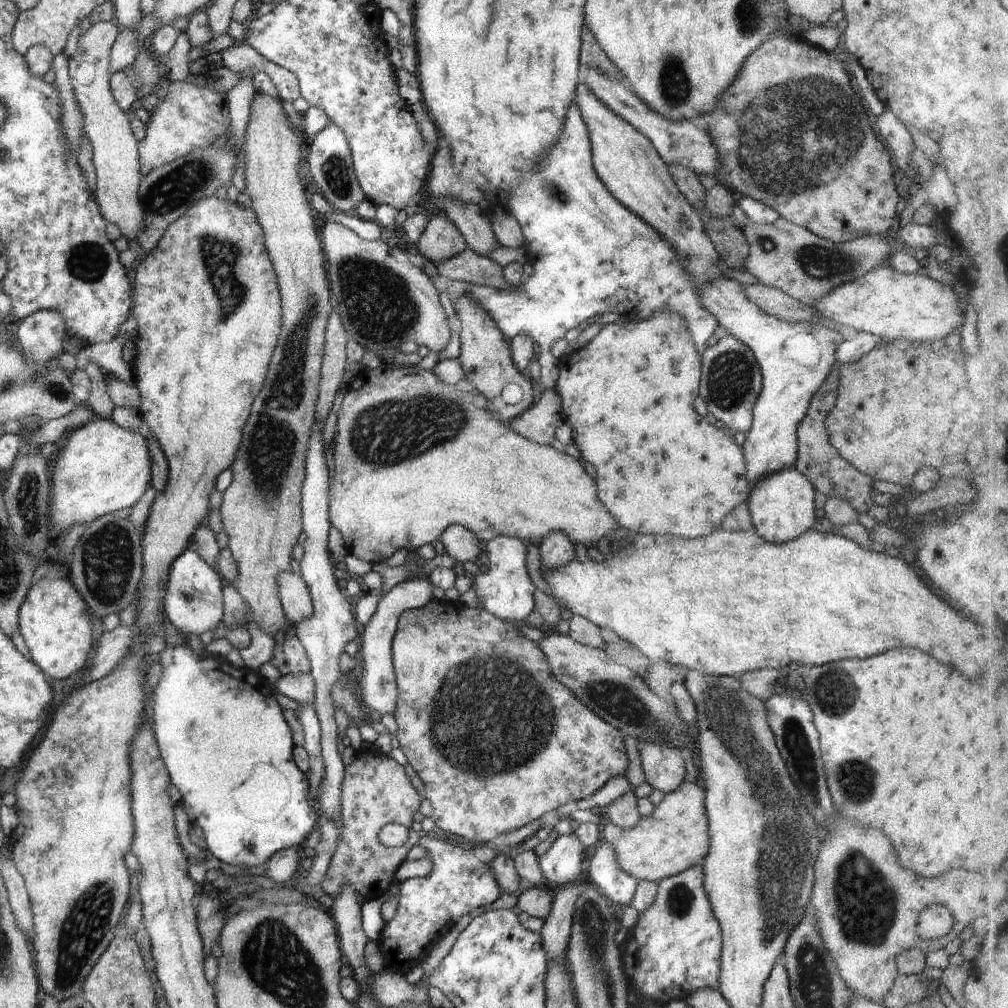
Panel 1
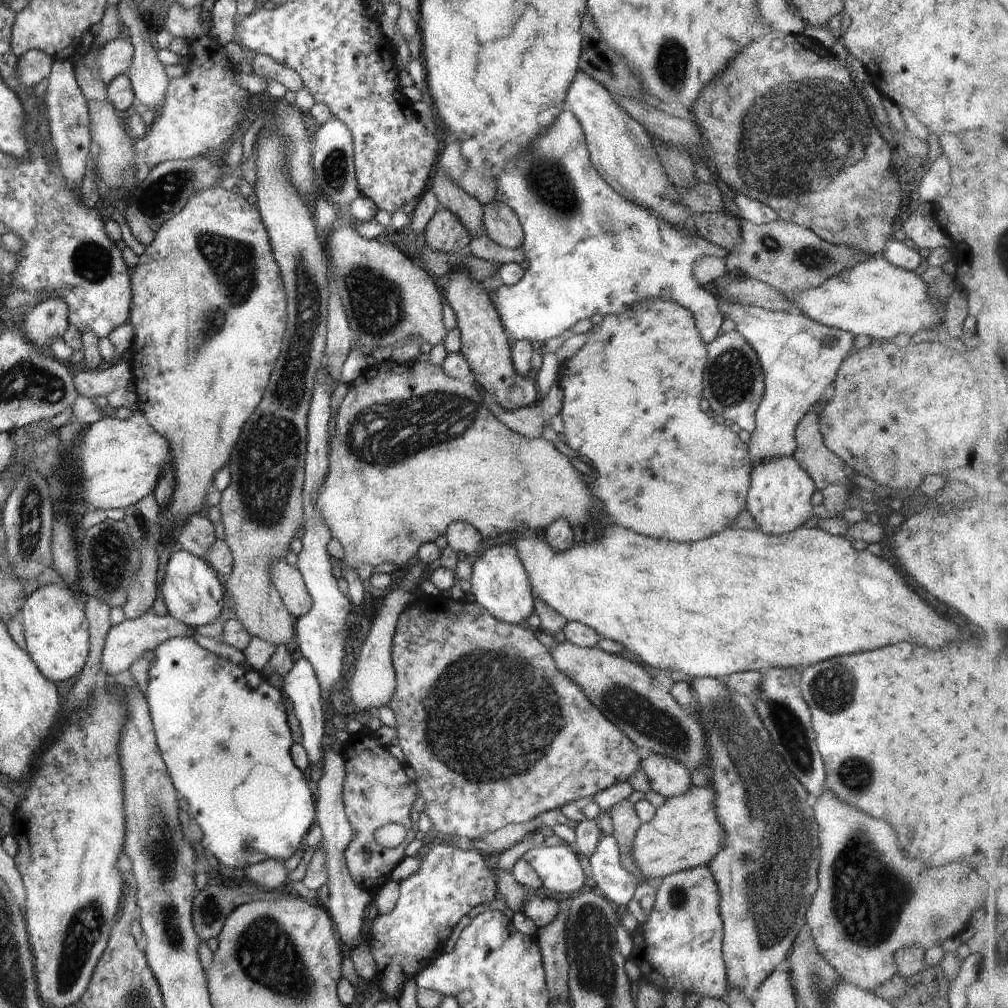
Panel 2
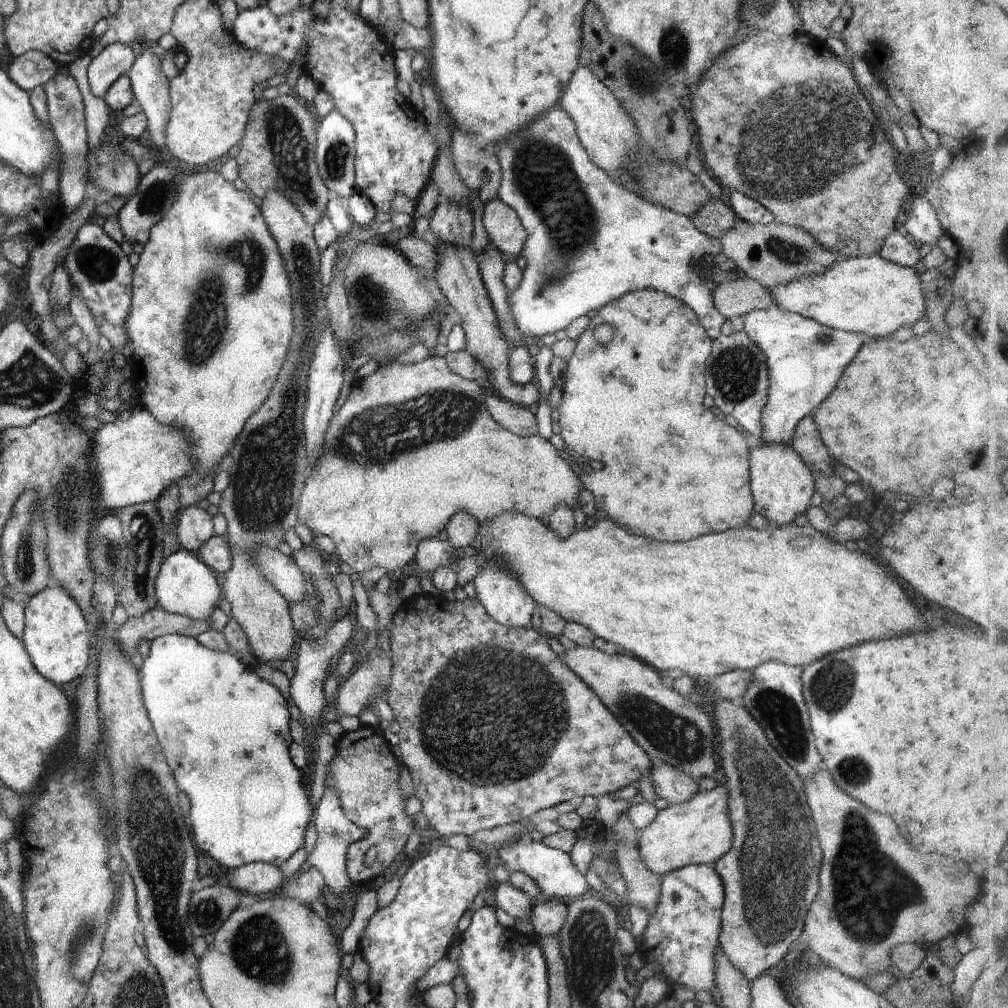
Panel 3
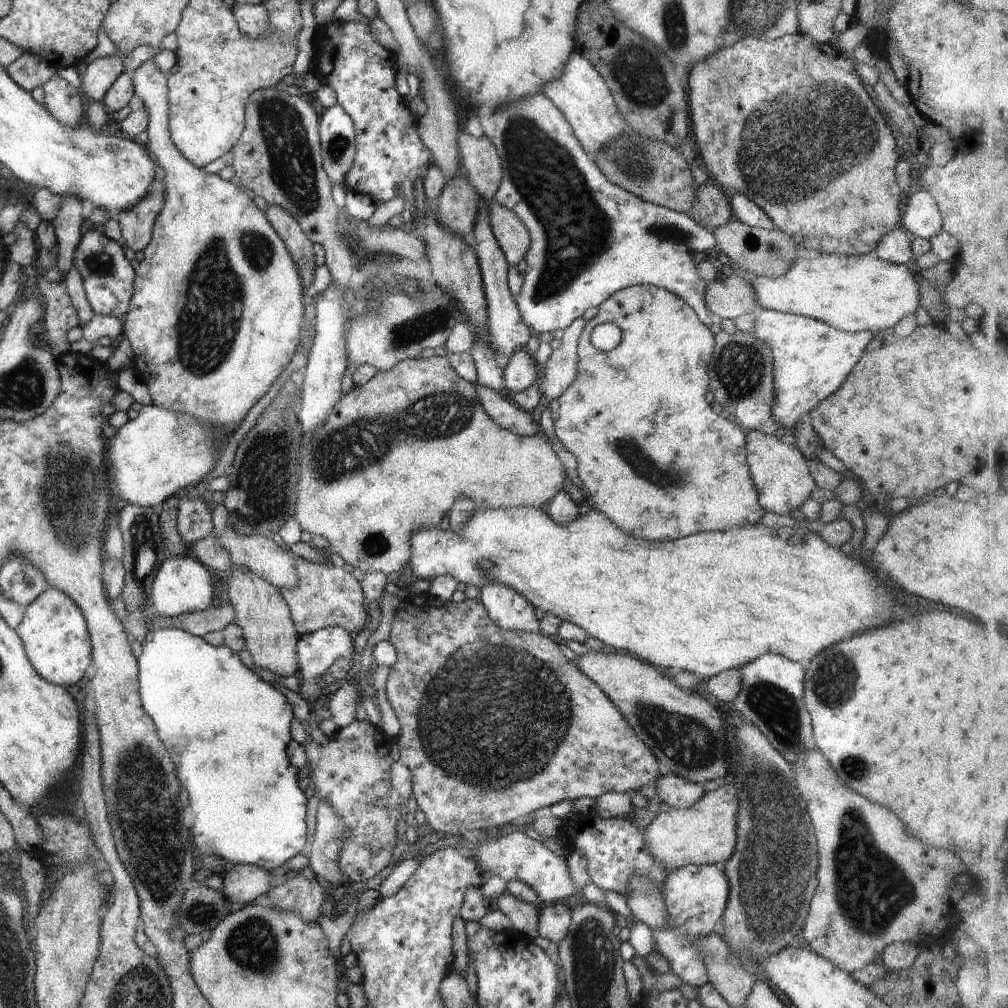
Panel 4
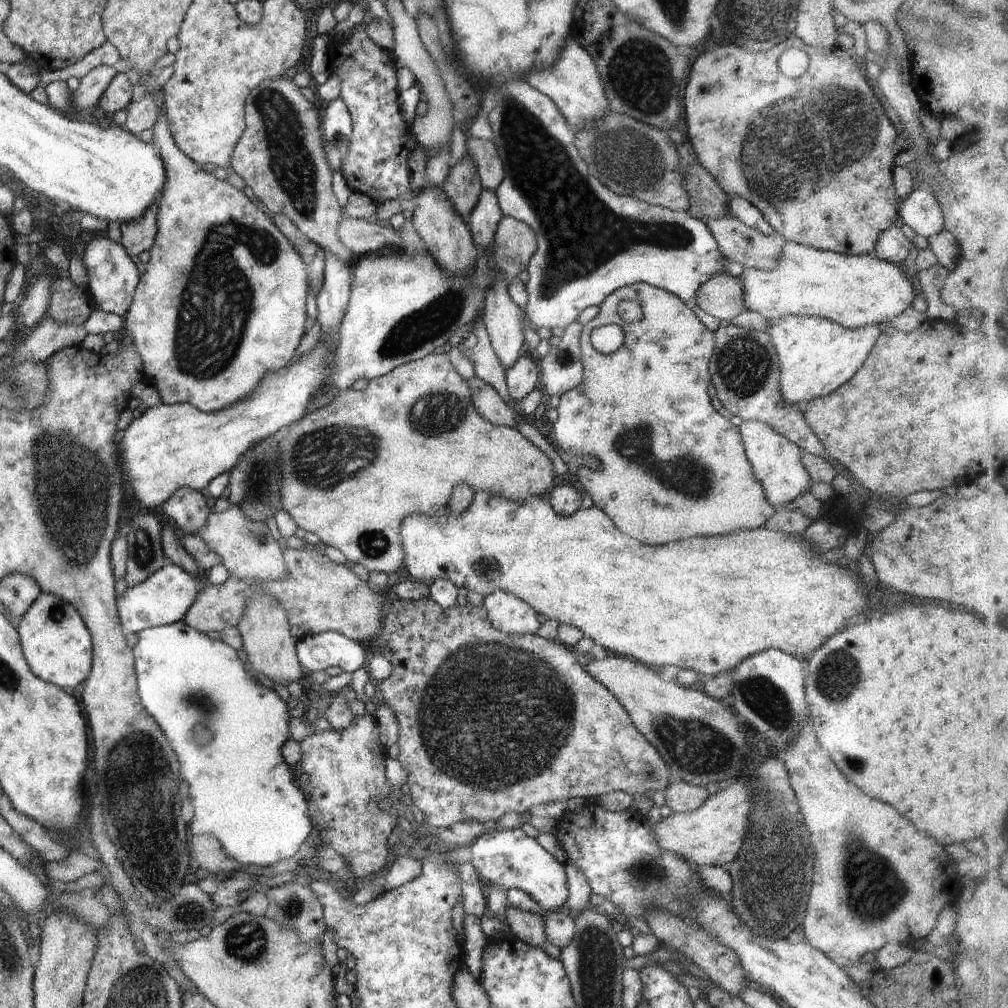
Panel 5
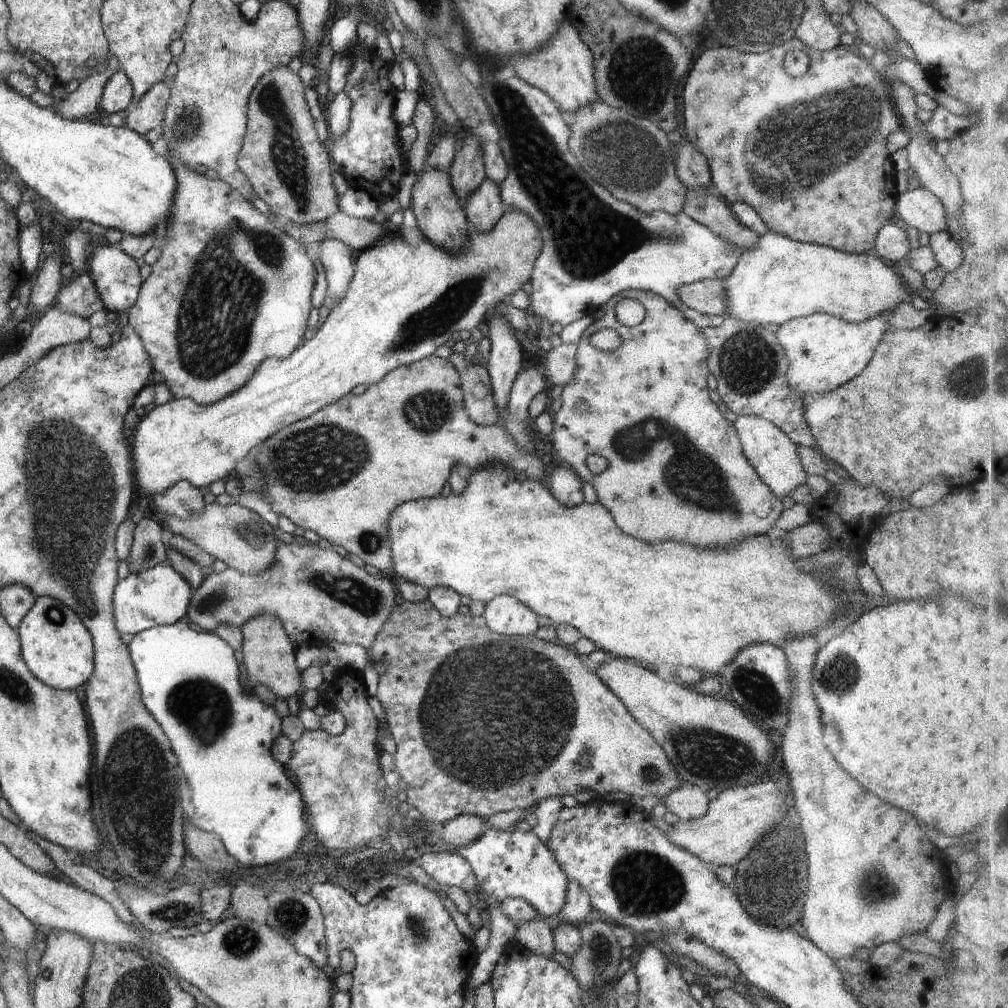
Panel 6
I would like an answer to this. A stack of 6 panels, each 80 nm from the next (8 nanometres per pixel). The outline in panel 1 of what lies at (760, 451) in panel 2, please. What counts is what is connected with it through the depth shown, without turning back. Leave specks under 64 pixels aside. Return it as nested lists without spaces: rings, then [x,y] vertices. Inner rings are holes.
[[[733,275],[718,276],[708,282],[696,282],[700,304],[716,316],[719,326],[738,338],[755,355],[763,386],[753,409],[753,424],[746,434],[746,478],[750,490],[758,478],[793,466],[798,453],[797,429],[806,417],[810,402],[820,386],[826,384],[832,366],[837,363],[836,350],[843,337],[837,328],[822,321],[784,322],[760,311],[742,292],[743,280]]]

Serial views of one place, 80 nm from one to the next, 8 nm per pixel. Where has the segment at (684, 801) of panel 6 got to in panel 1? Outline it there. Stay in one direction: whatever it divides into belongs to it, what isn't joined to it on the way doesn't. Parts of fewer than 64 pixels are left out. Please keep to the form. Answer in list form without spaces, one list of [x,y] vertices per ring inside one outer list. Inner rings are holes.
[[[638,740],[640,762],[646,781],[664,794],[674,792],[685,780],[686,767],[682,748],[664,742]]]

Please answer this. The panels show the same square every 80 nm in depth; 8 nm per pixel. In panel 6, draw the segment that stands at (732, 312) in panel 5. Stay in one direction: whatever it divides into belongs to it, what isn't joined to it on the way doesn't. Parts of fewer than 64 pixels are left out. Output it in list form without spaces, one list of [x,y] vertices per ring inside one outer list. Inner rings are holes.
[[[706,279],[680,287],[680,298],[686,305],[705,315],[727,316],[729,294],[724,279]]]

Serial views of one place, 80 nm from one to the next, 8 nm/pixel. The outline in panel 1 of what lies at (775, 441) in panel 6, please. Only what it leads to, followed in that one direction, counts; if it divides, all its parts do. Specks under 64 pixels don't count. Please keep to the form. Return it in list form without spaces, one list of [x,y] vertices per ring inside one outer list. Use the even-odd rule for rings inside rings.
[[[794,466],[758,478],[746,502],[754,531],[774,544],[786,544],[800,538],[800,534],[813,529],[816,522],[814,496],[812,484]]]

